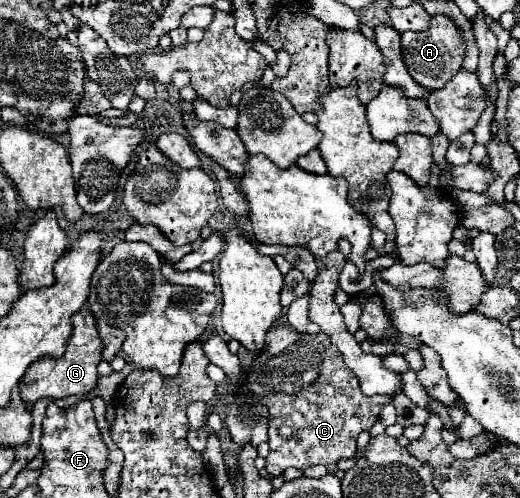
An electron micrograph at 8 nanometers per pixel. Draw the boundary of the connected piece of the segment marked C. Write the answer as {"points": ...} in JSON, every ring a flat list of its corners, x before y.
{"points":[[282,323,268,331,266,343,266,349,254,357,254,363,246,371,244,381,244,391,252,393,260,403,264,403,270,413,270,455,266,457,266,471,272,477,278,477,284,473,286,467,304,469,310,465,332,465,338,459,354,457,356,437,360,435,360,431,372,429,372,425,380,419,382,407,390,403,390,399,386,399,386,395,362,395,356,375,344,365,342,355,324,333,306,335,294,331,288,323]]}

